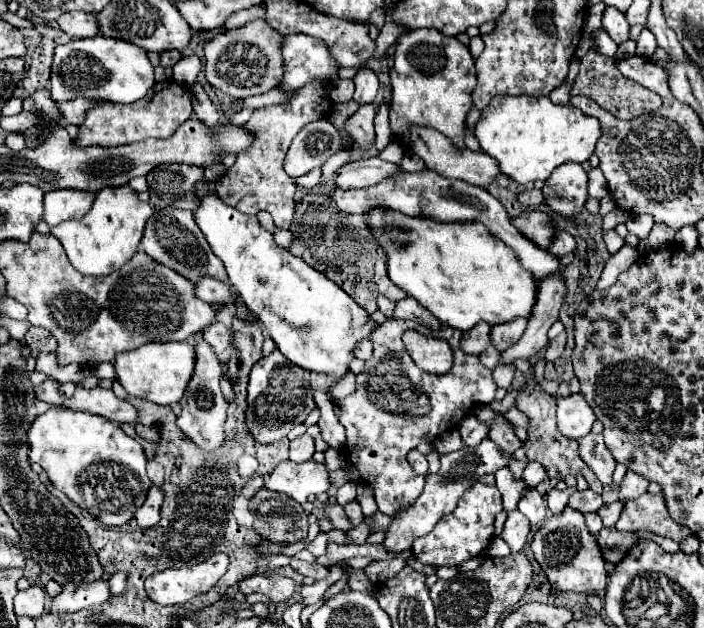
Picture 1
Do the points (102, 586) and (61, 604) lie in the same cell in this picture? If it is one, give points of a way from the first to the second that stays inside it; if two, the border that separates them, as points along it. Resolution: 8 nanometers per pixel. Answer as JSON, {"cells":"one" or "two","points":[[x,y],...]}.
{"cells":"one","points":[[88,603]]}

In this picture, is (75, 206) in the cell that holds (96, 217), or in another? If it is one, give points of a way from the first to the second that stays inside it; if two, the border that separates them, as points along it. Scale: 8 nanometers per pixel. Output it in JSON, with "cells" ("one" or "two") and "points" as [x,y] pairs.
{"cells":"two","points":[[51,227],[58,226],[59,224],[66,222],[67,220],[84,218],[87,215],[87,212],[91,210],[96,195]]}

